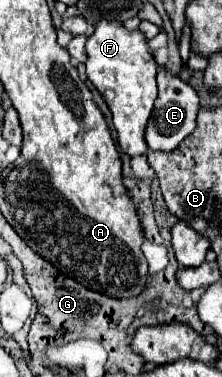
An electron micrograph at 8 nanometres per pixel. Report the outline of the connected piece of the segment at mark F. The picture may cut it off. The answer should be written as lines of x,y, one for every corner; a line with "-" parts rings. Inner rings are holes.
102,20
96,22
94,34
86,42
86,52
88,52
88,62
86,62
88,80
104,96
112,112
120,148
128,156
144,154
148,150
144,142
144,130
150,118
150,110
154,108
156,72
158,72
158,66
154,62
152,52
148,50
144,34
140,30
130,32
118,22

